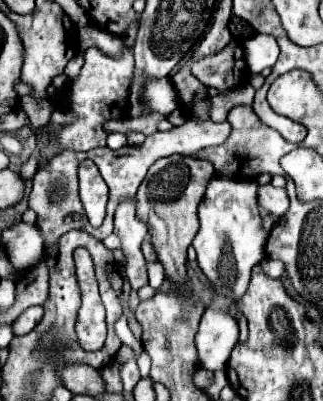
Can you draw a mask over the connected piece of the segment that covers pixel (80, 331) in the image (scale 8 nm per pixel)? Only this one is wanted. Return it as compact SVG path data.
M77 248L73 254L77 283L81 289L81 307L75 323L77 341L85 351L99 351L105 343L105 309L97 291L97 279L93 261L85 248Z

